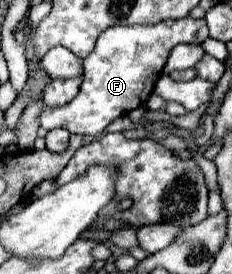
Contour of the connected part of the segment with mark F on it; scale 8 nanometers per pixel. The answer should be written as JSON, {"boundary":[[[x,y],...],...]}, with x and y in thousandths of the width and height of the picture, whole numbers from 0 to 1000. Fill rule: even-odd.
{"boundary":[[[793,62],[767,77],[716,69],[664,91],[526,91],[457,106],[414,157],[414,179],[362,215],[362,296],[336,347],[276,391],[190,391],[172,420],[172,464],[276,467],[345,493],[431,493],[491,434],[629,383],[655,347],[741,172],[776,157],[862,164],[897,135],[888,77]]]}

